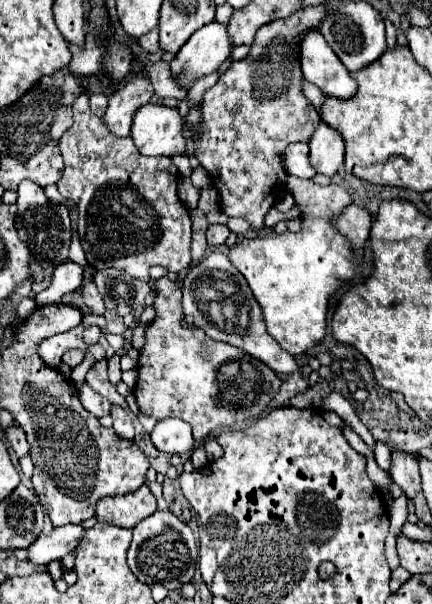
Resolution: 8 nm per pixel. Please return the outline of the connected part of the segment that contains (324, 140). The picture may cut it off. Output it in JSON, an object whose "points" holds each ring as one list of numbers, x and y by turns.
{"points":[[319,122,309,140,309,148,311,148,311,164,317,168,317,172,333,176,341,168,345,142,343,136,329,124]]}

